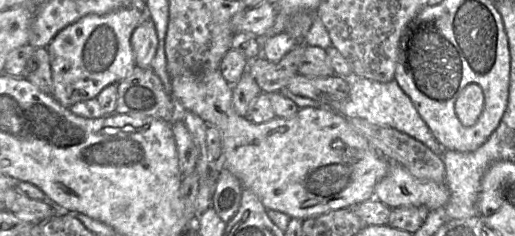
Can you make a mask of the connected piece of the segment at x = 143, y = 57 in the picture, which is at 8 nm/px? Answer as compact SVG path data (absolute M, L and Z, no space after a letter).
M146 17L133 31L131 46L135 65L150 68L158 47L156 28L150 17Z

